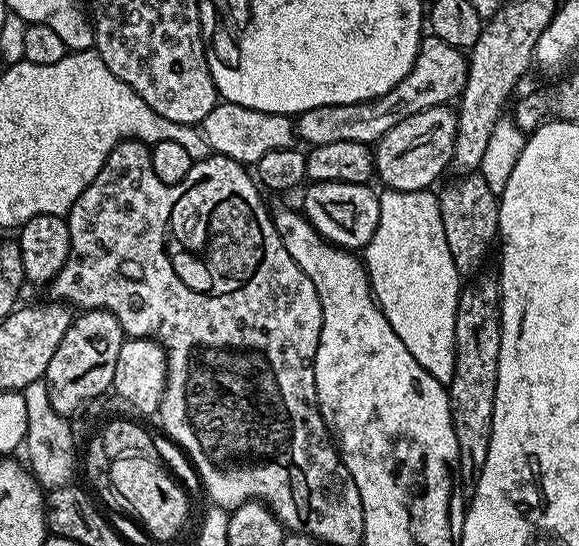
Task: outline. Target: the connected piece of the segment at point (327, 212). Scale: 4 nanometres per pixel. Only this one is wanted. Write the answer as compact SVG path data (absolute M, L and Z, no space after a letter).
M331 180L321 184L309 183L303 192L302 211L314 226L314 230L318 230L318 234L328 243L335 244L338 248L363 250L370 242L370 238L374 238L374 230L380 217L380 198L377 189L372 189L368 184Z

